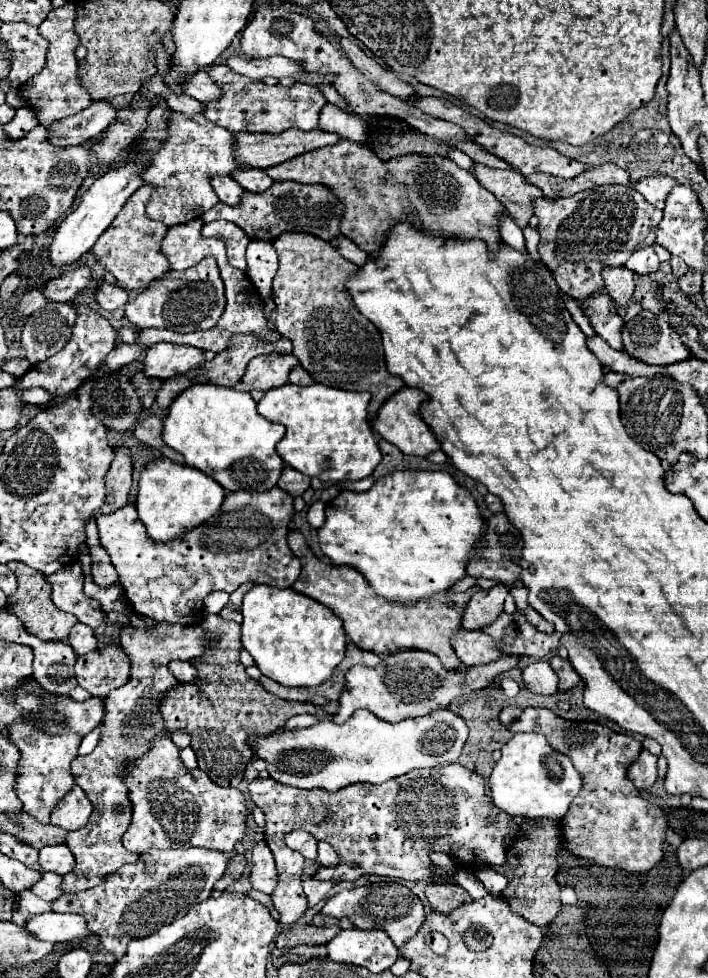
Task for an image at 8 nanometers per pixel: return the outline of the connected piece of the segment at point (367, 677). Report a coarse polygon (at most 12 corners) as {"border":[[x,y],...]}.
{"border":[[422,650],[352,666],[334,716],[428,716],[518,660],[450,674]]}

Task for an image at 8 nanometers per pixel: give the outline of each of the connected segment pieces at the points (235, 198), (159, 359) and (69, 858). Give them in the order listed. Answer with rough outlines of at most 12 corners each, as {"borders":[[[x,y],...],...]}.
{"borders":[[[214,176],[220,202],[240,204],[244,188],[232,176]],[[152,344],[144,374],[168,380],[204,364],[206,350]],[[66,844],[44,846],[40,866],[48,872],[68,874],[74,854]]]}

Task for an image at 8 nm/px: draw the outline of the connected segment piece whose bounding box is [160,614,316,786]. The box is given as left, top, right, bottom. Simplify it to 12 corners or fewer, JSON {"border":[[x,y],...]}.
{"border":[[206,614],[214,638],[160,710],[192,734],[198,768],[236,786],[272,734],[310,702],[282,700],[240,664],[240,624]]}

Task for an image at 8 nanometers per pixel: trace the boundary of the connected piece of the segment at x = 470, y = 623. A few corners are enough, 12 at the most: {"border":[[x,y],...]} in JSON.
{"border":[[508,588],[478,590],[464,612],[464,630],[490,626],[504,608]]}

